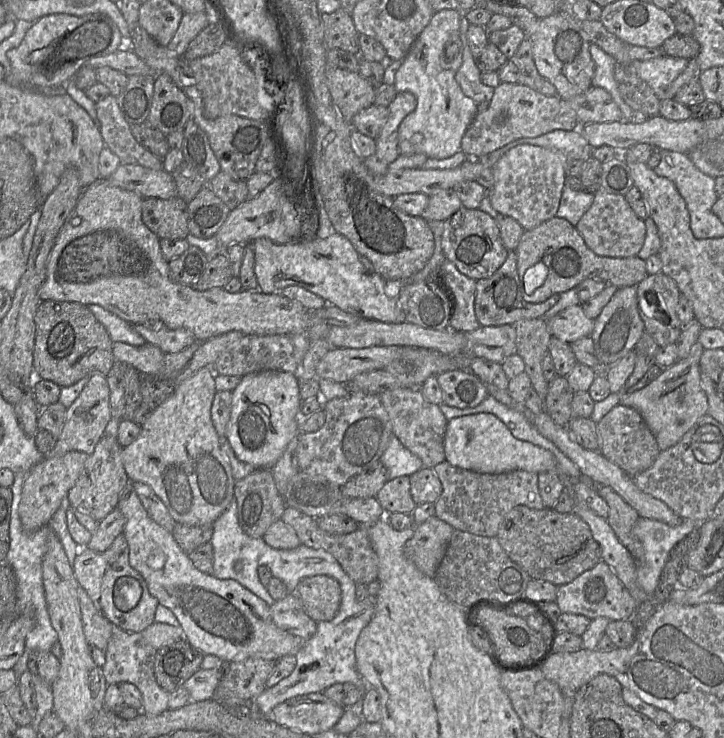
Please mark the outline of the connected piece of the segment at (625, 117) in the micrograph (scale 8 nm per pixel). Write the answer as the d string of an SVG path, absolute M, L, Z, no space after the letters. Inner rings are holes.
M594 43L590 44L590 54L594 61L594 75L591 86L605 89L618 105L622 113L622 121L630 122L633 109L622 99L614 78L616 60Z

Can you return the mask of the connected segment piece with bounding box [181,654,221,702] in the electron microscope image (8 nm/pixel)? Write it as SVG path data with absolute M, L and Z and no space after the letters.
M207 654L200 669L194 673L181 687L189 694L190 702L212 700L214 692L221 680L216 668L221 662L218 656Z

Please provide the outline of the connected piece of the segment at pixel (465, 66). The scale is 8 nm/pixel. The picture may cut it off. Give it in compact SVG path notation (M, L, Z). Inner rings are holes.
M466 15L461 16L460 21L460 39L463 47L462 65L455 74L462 92L471 98L476 104L482 101L490 101L492 99L494 88L482 83L480 75L481 71L475 64L474 56L470 51L467 41L467 30L470 22Z

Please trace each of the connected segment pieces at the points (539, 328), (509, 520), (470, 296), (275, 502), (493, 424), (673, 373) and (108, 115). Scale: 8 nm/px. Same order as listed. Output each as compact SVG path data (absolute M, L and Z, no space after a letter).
M544 318L522 319L513 324L516 330L517 354L523 359L525 372L532 388L544 401L548 382L542 372L541 363L548 352L550 337L547 321Z
M519 505L505 515L496 537L509 558L526 571L532 579L544 580L556 586L570 583L602 560L600 546L593 538L590 527L574 512L559 513L552 508L537 510Z
M447 259L430 278L441 283L451 297L450 328L464 333L477 329L480 324L474 311L476 280L462 274Z
M256 469L235 481L234 498L239 525L252 538L262 538L267 529L281 519L286 507L271 469Z
M478 413L453 418L447 422L444 438L445 461L453 466L482 474L500 474L514 470L557 472L554 455L530 442L516 439L494 414Z
M697 341L686 358L665 368L659 377L647 386L633 393L626 393L627 390L624 389L618 392L619 404L631 407L641 414L654 435L660 451L677 444L684 434L708 413L708 400L701 384L699 367L703 351L704 347Z
M109 94L95 103L99 131L108 147L121 164L140 165L154 170L163 169L162 159L140 145L130 131L130 124L123 117L116 97Z

